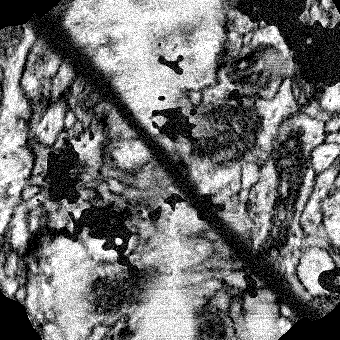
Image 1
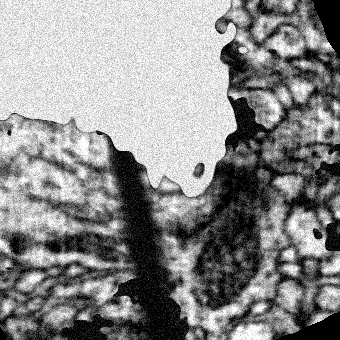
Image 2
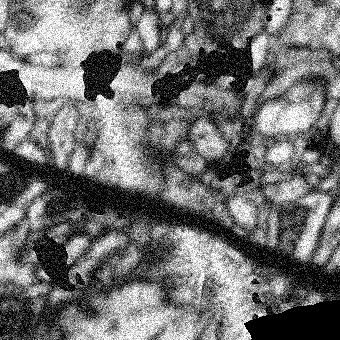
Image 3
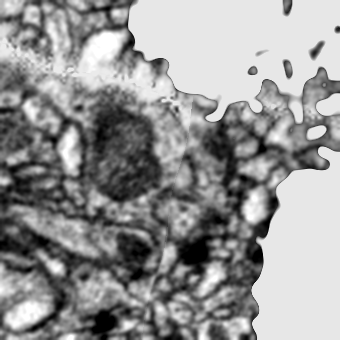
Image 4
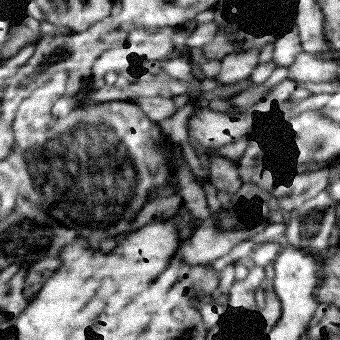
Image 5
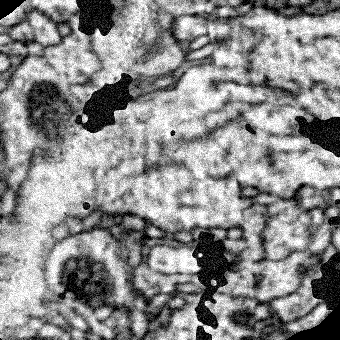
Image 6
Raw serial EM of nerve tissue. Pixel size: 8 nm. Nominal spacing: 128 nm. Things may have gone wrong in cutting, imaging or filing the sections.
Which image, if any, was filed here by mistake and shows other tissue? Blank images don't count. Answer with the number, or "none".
none

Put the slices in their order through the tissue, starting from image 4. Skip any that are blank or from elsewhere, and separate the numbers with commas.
4, 3, 5, 1, 2, 6

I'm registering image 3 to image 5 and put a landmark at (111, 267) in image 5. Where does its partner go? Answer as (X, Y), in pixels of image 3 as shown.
(144, 241)

